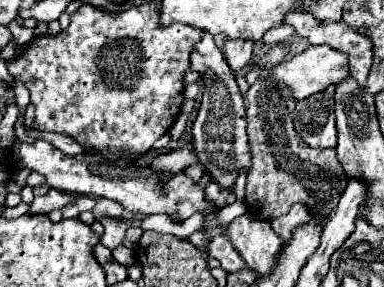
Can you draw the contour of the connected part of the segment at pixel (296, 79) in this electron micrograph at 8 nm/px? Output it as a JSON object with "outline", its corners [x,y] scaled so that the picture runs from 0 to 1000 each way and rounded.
{"outline":[[[807,157],[797,178],[766,192],[760,206],[729,220],[714,247],[708,268],[724,282],[740,282],[771,345],[797,345],[802,331],[833,324],[854,310],[859,296],[875,296],[911,268],[911,226],[906,226],[906,192],[891,192],[891,178],[870,178],[854,157]]]}

